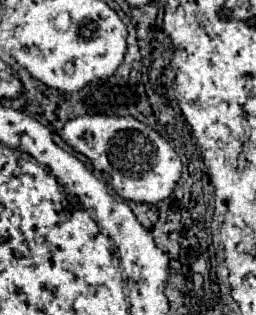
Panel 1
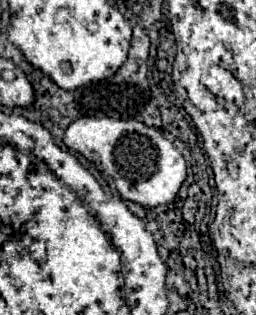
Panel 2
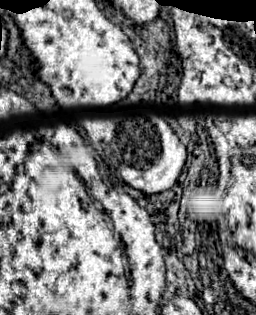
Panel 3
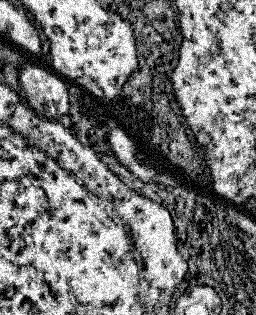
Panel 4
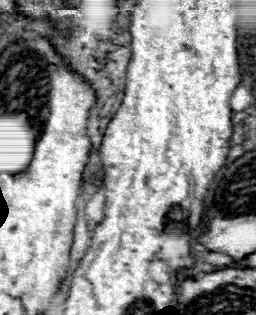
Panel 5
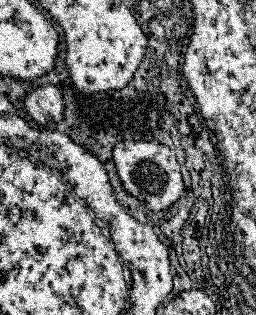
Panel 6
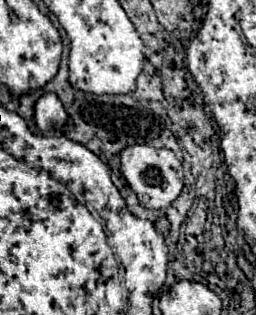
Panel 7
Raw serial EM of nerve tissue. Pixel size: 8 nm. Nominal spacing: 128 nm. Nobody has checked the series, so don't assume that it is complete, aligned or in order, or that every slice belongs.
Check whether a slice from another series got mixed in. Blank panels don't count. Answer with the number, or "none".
5

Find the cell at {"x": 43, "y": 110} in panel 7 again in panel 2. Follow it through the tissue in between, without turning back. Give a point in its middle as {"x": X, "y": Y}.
{"x": 0, "y": 80}

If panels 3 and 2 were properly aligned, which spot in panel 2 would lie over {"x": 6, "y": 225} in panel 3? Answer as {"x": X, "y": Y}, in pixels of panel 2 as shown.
{"x": 8, "y": 244}

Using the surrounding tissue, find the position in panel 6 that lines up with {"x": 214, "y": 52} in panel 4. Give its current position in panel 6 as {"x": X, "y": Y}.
{"x": 220, "y": 40}

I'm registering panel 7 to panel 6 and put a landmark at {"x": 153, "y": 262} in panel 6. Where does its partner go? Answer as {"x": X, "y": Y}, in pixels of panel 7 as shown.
{"x": 150, "y": 260}

